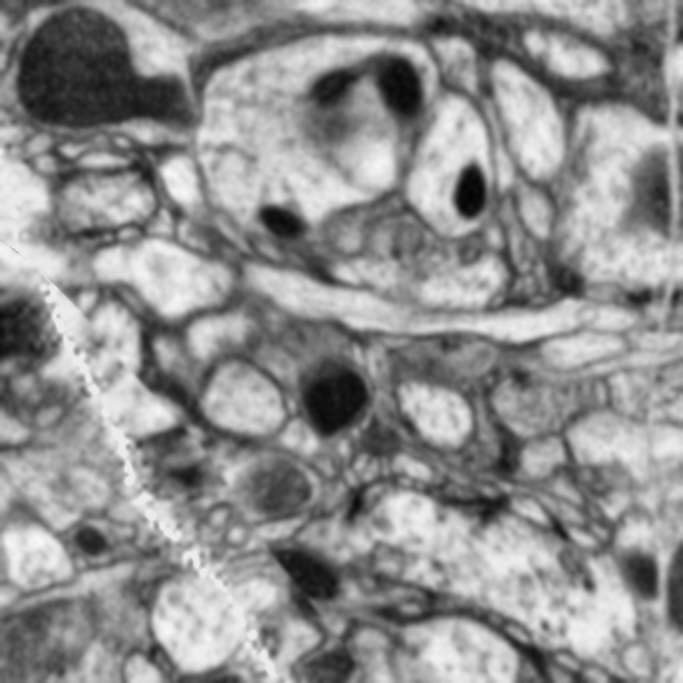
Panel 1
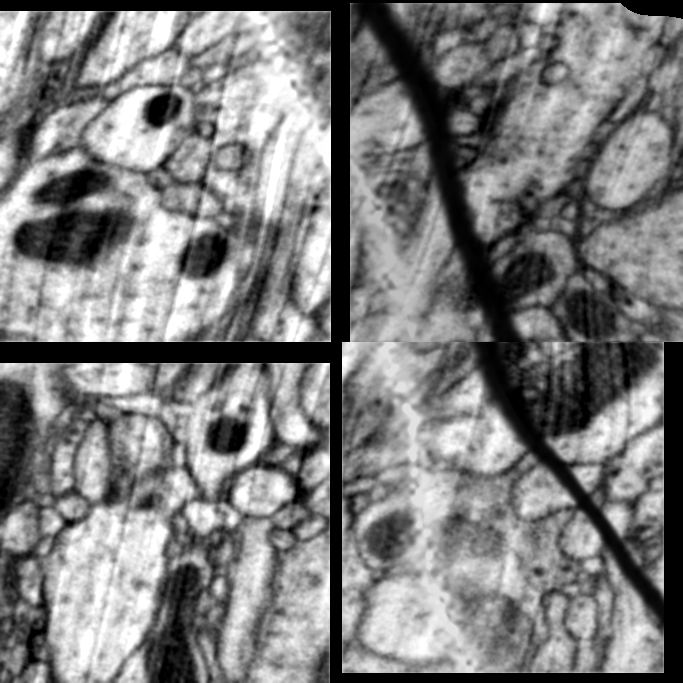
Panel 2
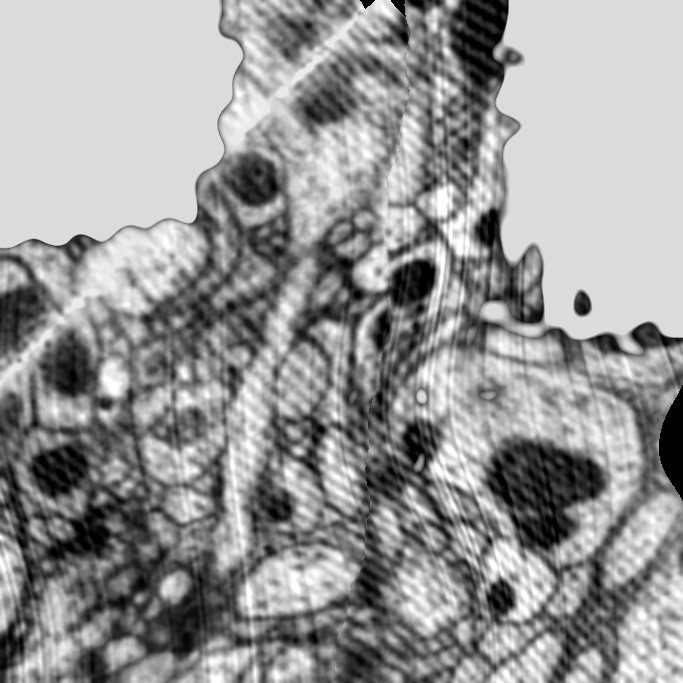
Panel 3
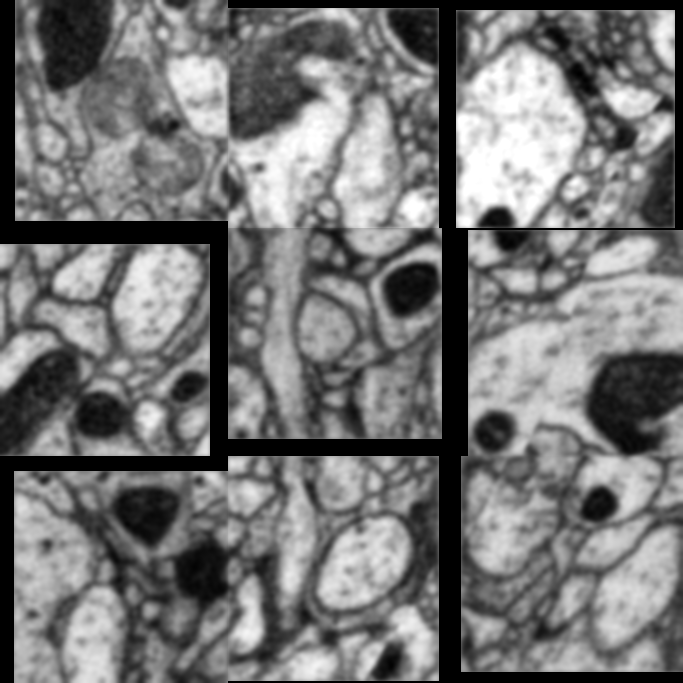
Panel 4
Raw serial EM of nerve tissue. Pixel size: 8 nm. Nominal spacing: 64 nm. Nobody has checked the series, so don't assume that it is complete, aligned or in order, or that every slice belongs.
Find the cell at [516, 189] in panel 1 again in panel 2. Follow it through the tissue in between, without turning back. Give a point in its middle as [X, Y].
[204, 30]

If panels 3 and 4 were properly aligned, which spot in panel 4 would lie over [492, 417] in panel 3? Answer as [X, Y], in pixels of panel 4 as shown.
[591, 345]

